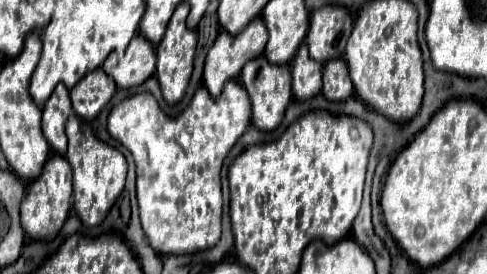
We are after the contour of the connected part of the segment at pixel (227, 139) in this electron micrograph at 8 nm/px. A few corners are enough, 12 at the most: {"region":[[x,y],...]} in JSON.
{"region":[[241,83],[169,119],[151,93],[109,113],[137,165],[147,243],[221,237],[221,167],[251,123]]}

